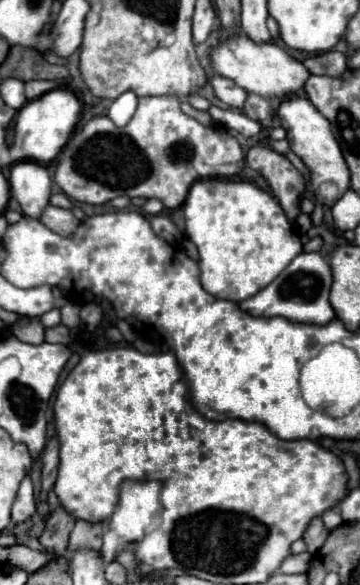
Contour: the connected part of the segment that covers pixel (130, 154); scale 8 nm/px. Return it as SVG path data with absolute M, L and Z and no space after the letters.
M140 97L138 109L128 125L116 127L108 117L94 117L84 127L80 127L68 145L58 155L56 183L58 187L78 203L104 205L114 197L156 197L168 209L176 209L184 203L190 187L198 179L230 179L242 171L240 161L244 161L242 147L238 149L236 137L230 135L226 127L204 127L196 119L188 117L180 109L176 97Z

